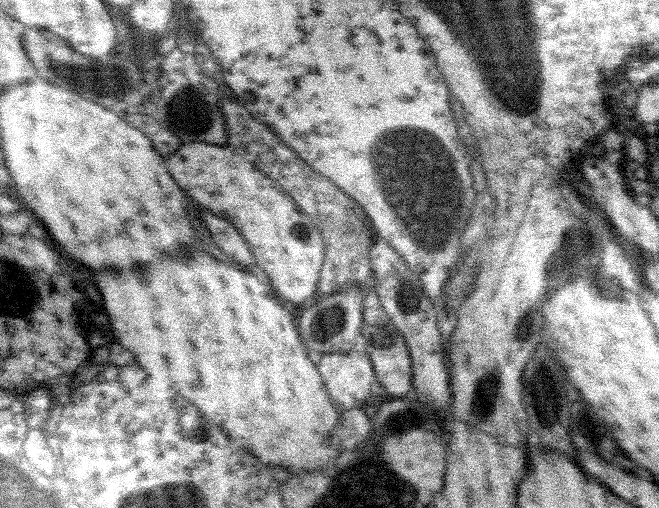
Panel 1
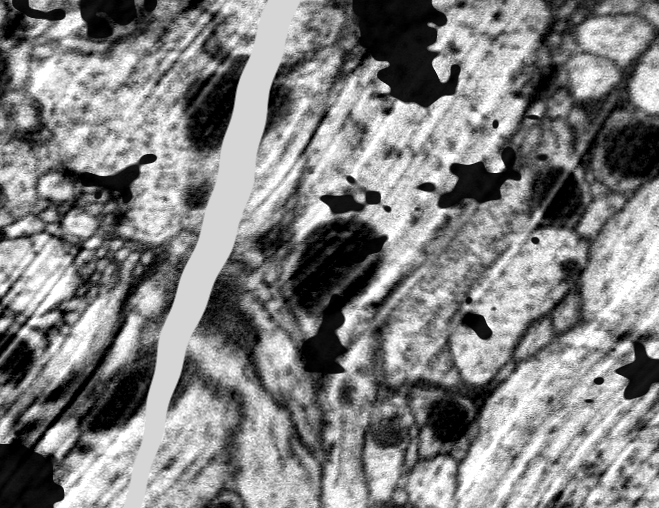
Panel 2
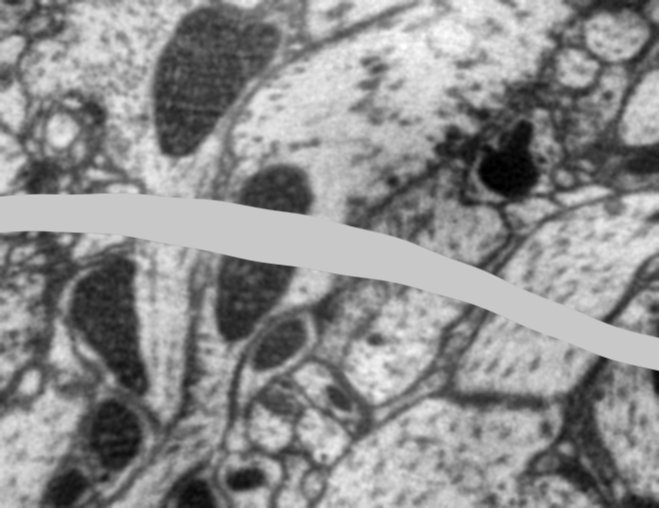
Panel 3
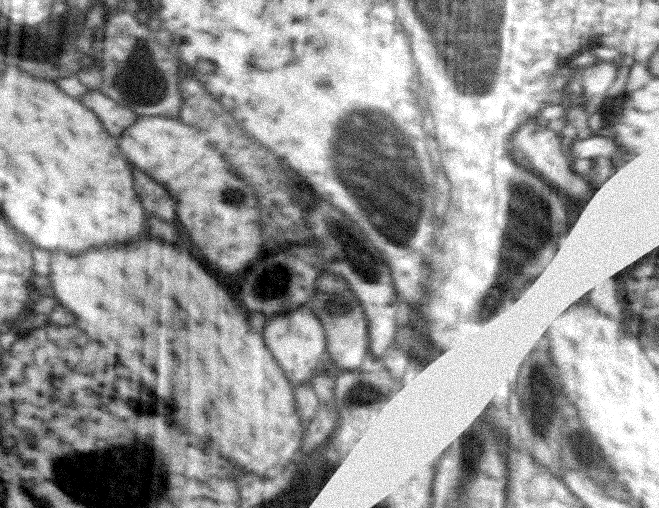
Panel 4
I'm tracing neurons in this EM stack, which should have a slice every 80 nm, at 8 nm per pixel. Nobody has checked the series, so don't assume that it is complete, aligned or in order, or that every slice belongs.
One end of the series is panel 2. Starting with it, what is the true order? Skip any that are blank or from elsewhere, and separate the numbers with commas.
2, 1, 4, 3

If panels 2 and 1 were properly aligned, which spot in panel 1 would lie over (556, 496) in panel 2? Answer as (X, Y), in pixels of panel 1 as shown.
(213, 426)

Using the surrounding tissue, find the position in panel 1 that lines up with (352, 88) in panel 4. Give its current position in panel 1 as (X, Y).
(390, 111)

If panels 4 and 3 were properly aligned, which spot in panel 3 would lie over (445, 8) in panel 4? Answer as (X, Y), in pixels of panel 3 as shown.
(208, 86)

